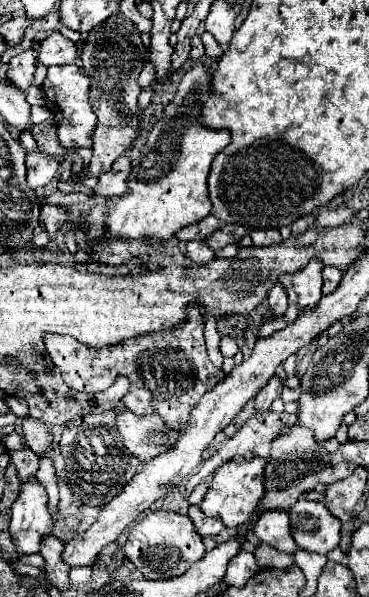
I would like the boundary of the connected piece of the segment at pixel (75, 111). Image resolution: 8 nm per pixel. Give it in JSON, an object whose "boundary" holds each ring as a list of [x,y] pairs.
{"boundary":[[[53,65],[47,69],[47,77],[43,81],[43,91],[47,97],[47,107],[53,113],[53,121],[57,125],[57,135],[63,147],[91,147],[91,137],[95,129],[95,113],[89,103],[89,79],[81,73],[77,65]]]}

